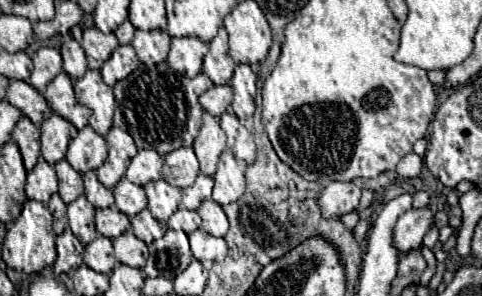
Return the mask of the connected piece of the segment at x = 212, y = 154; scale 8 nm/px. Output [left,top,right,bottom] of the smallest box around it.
[193,111,227,175]

